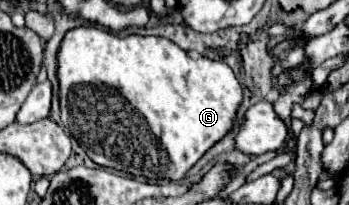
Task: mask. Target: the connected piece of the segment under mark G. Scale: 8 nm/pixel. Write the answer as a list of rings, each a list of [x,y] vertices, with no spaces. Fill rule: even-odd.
[[[74,27],[66,31],[60,49],[58,49],[58,83],[60,83],[60,119],[64,129],[80,143],[80,147],[86,151],[86,155],[96,163],[112,169],[120,169],[126,173],[132,173],[134,177],[146,177],[146,179],[170,179],[180,181],[188,169],[216,143],[220,141],[232,127],[232,121],[236,117],[236,109],[242,103],[242,87],[238,85],[238,79],[234,77],[232,69],[222,63],[208,57],[192,59],[186,55],[184,49],[180,49],[176,43],[172,43],[166,37],[152,37],[152,35],[114,35],[110,31],[104,31],[100,27]]]

